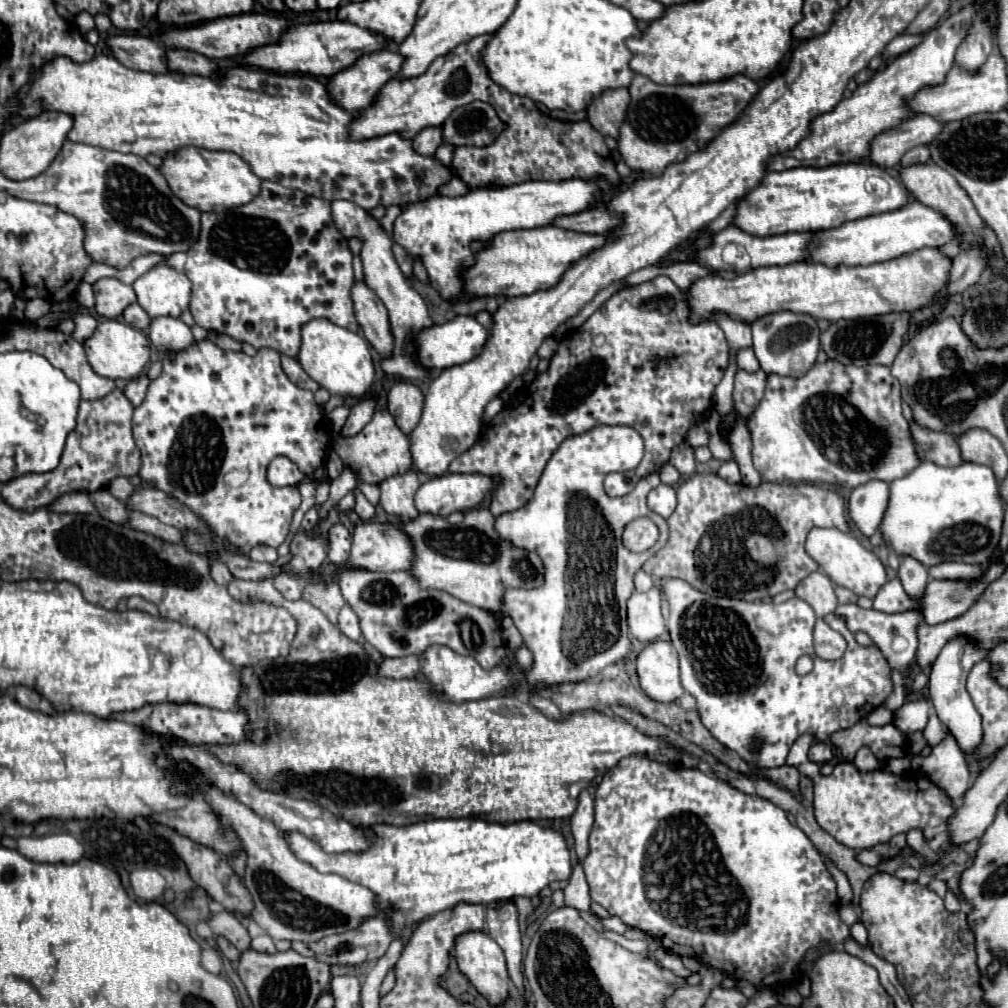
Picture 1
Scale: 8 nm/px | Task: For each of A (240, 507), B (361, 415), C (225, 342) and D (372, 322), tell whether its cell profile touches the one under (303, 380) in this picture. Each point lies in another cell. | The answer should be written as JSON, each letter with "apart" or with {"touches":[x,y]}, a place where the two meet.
{"A":{"touches":[291,379]},"B":"apart","C":"apart","D":"apart"}

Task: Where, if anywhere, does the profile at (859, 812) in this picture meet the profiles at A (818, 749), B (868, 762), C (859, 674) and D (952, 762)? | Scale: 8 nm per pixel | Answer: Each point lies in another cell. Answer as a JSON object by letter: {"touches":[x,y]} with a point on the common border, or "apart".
{"A":{"touches":[808,755]},"B":{"touches":[865,771]},"C":{"touches":[796,739]},"D":{"touches":[936,787]}}

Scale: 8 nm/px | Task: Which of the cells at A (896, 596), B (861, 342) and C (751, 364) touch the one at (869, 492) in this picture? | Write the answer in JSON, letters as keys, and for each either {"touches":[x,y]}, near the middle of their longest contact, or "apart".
{"A":"apart","B":"apart","C":"apart"}

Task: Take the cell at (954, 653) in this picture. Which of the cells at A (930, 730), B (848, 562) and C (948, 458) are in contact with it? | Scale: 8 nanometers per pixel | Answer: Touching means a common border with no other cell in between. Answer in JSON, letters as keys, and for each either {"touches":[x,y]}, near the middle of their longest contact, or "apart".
{"A":{"touches":[938,717]},"B":"apart","C":"apart"}

